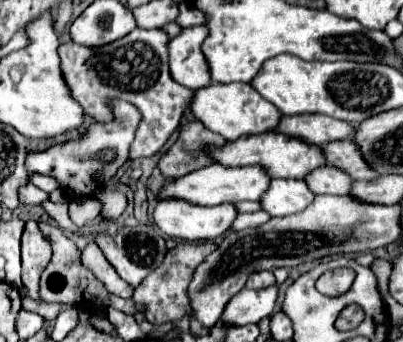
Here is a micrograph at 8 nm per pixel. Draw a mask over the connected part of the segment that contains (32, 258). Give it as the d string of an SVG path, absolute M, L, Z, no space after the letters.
M28 221L22 235L22 267L24 267L24 297L42 301L38 295L38 281L50 261L50 241L42 235L38 221Z

